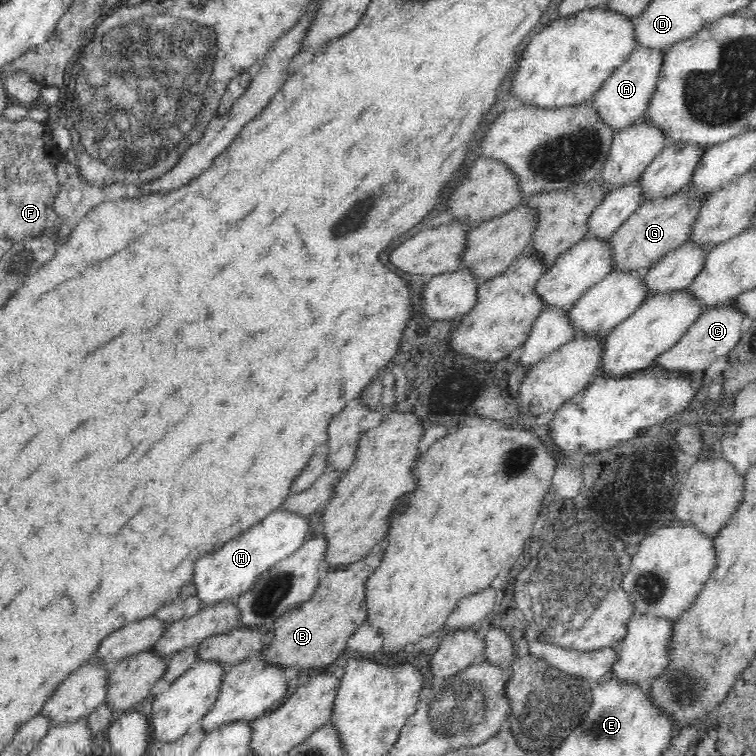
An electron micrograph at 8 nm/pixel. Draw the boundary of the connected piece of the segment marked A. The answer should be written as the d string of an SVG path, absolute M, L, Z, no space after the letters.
M636 46L627 59L602 81L589 102L603 126L607 126L615 134L643 119L647 100L655 87L662 57L663 52L659 50L647 50Z

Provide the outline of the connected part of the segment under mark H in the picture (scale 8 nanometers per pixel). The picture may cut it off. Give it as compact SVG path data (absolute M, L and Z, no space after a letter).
M278 508L264 520L250 525L242 534L223 542L217 549L202 553L193 564L190 582L196 588L199 606L214 606L220 601L235 600L250 590L258 577L281 560L289 557L306 540L310 523L306 517L289 514Z

